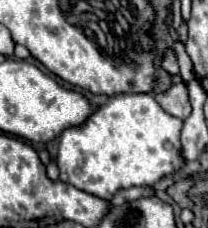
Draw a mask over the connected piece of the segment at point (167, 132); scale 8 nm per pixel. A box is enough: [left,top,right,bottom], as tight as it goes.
[56,95,184,199]

